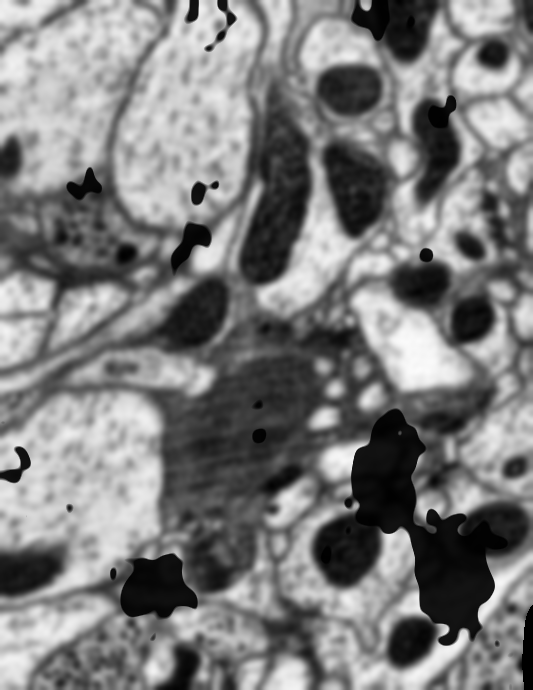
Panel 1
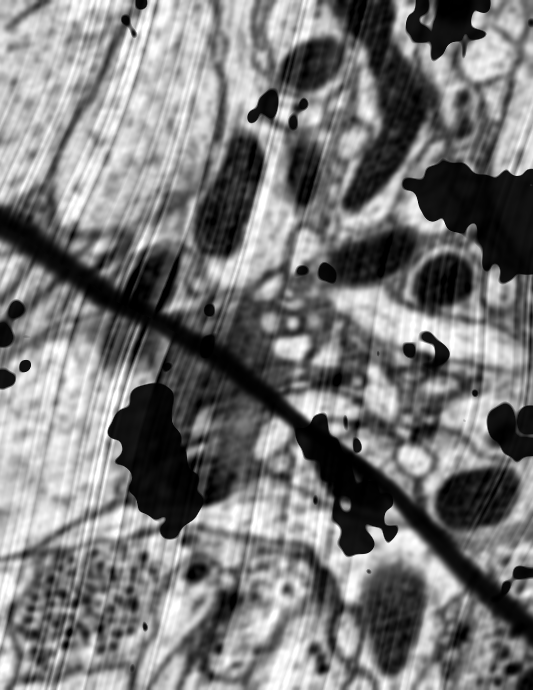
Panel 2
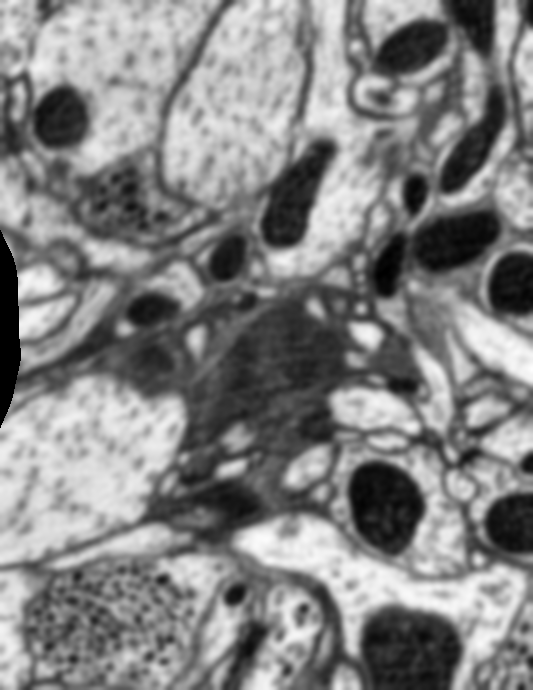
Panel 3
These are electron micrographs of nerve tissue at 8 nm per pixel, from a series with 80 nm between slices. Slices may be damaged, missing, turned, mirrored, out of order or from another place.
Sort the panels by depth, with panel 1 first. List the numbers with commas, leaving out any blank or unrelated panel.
1, 2, 3

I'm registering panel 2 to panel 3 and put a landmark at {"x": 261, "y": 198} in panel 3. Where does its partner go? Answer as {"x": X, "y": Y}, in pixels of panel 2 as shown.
{"x": 190, "y": 214}

